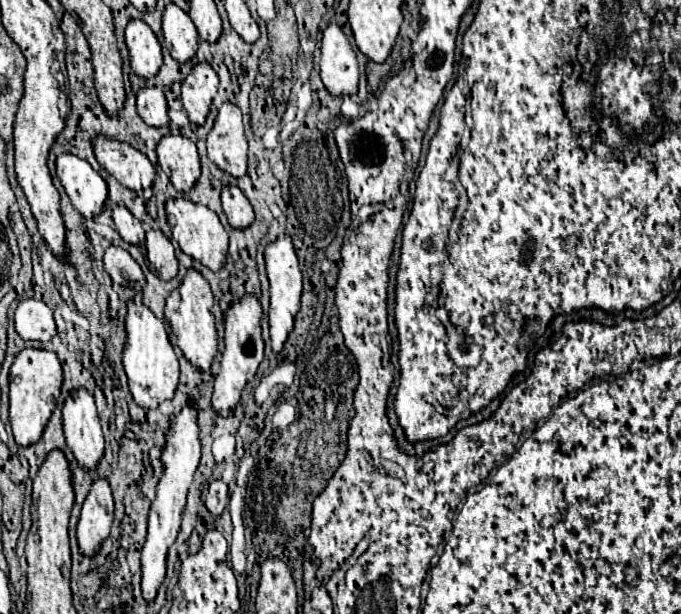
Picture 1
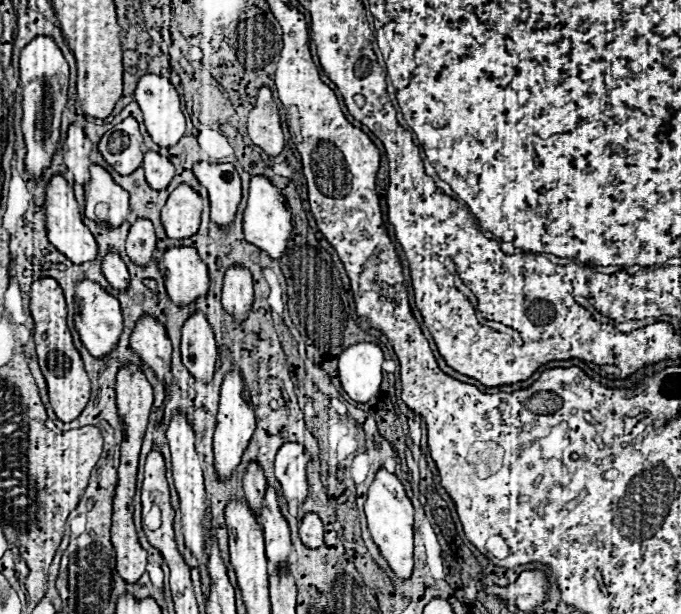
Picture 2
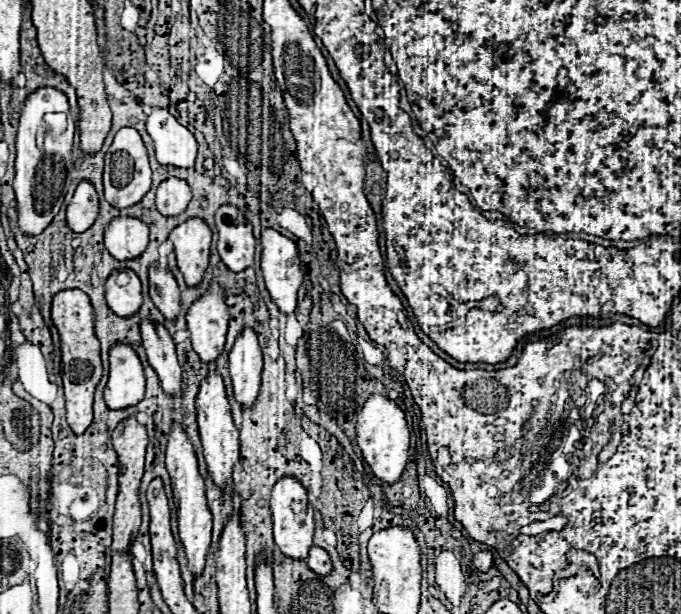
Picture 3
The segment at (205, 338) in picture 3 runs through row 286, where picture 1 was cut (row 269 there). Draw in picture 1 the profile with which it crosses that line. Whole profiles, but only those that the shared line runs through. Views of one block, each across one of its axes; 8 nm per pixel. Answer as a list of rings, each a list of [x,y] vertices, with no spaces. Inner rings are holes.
[[[174,198],[166,202],[166,214],[168,214],[168,224],[172,228],[172,238],[180,244],[182,252],[198,260],[202,266],[218,272],[224,266],[226,252],[228,252],[228,234],[222,228],[218,216],[200,204],[194,204],[186,198]]]

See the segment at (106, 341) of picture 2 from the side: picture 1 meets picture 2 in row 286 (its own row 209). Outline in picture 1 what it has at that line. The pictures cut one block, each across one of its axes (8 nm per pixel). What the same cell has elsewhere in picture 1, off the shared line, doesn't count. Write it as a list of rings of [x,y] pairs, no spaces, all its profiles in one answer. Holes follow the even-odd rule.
[[[62,154],[56,160],[56,174],[72,200],[72,206],[84,218],[90,220],[100,214],[104,200],[108,198],[108,186],[86,160],[72,154]]]

